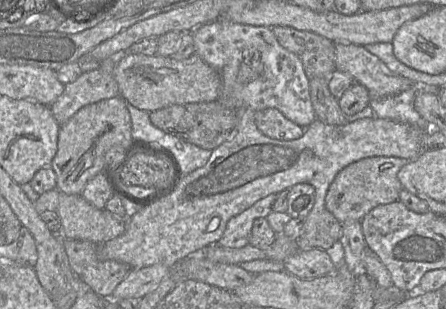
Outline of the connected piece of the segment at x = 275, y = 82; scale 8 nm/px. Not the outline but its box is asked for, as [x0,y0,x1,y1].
[192,20,316,128]

